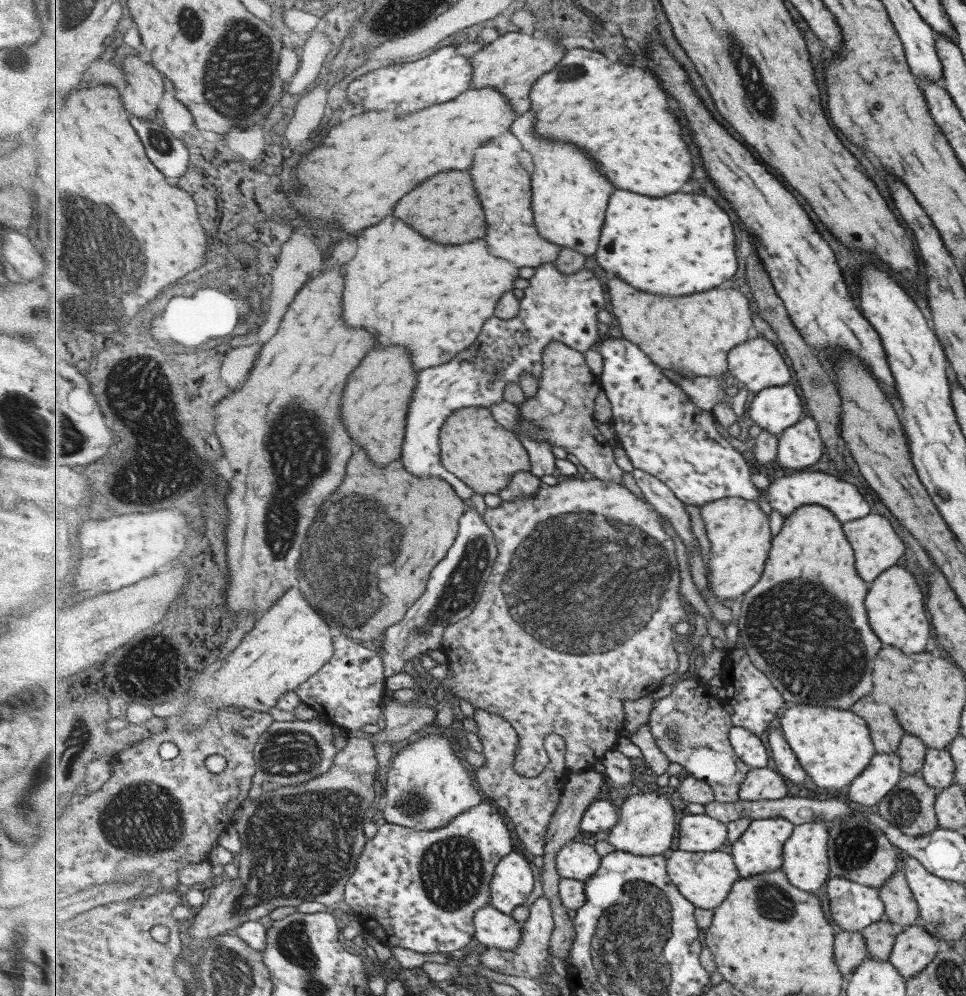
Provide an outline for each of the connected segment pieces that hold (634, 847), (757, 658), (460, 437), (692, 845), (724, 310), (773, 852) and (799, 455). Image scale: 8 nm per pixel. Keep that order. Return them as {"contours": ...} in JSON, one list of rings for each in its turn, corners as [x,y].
{"contours":[[[[634,791],[622,806],[620,822],[611,830],[608,841],[616,850],[656,856],[672,850],[678,832],[678,812],[670,798],[661,792],[644,794]]],[[[807,504],[802,506],[794,515],[790,515],[788,519],[785,519],[782,533],[774,538],[772,544],[773,550],[770,556],[770,566],[766,566],[766,574],[764,574],[762,582],[742,599],[743,606],[738,620],[741,644],[748,650],[754,664],[774,681],[774,684],[788,702],[796,702],[796,704],[808,706],[825,706],[826,708],[837,707],[842,708],[842,710],[848,710],[856,700],[860,700],[862,696],[870,694],[870,690],[872,690],[872,666],[874,666],[872,662],[874,662],[878,650],[882,648],[882,642],[878,640],[878,636],[868,626],[866,608],[864,608],[864,598],[866,598],[868,588],[866,588],[866,582],[860,579],[855,569],[853,549],[850,543],[848,543],[846,535],[844,535],[842,522],[837,516],[834,516],[833,511],[828,507]]],[[[488,407],[457,410],[446,422],[446,430],[442,430],[442,450],[448,470],[484,496],[500,494],[510,486],[514,474],[533,469],[531,454],[523,440],[512,429],[504,428]]],[[[705,814],[686,815],[682,819],[679,848],[693,853],[714,853],[728,848],[729,825]]],[[[614,278],[609,285],[613,314],[619,321],[623,336],[630,339],[630,342],[638,342],[638,346],[642,346],[642,350],[646,350],[654,362],[668,370],[679,374],[693,374],[694,377],[720,377],[726,380],[726,376],[730,375],[730,353],[750,340],[750,333],[754,328],[752,303],[741,290],[716,288],[704,294],[666,298],[640,292],[622,278]]],[[[778,817],[755,820],[752,826],[733,844],[729,846],[737,861],[741,876],[752,878],[759,874],[780,870],[785,865],[785,846],[793,837],[796,823],[788,818]]],[[[809,415],[781,435],[776,461],[781,466],[798,471],[810,468],[822,456],[822,441],[819,423],[813,415]]]]}

